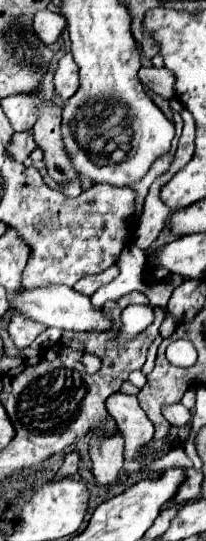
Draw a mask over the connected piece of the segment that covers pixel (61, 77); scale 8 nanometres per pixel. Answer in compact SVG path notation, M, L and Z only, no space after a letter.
M69 52L57 62L53 84L55 84L55 94L61 100L69 100L77 92L77 88L79 88L79 66L75 64L75 60Z

